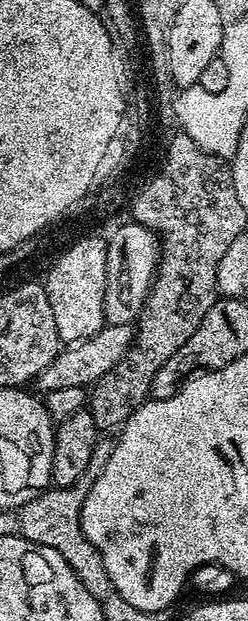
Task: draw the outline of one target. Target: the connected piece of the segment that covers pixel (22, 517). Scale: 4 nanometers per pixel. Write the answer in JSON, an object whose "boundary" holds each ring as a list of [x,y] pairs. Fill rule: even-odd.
{"boundary":[[[99,439],[92,451],[92,459],[88,459],[88,467],[84,470],[84,475],[80,475],[80,479],[72,483],[72,487],[48,488],[36,499],[24,503],[22,508],[17,510],[18,533],[32,543],[40,543],[44,547],[52,547],[52,551],[57,551],[63,557],[64,563],[68,563],[68,567],[76,571],[80,583],[84,583],[84,588],[93,597],[99,599],[110,596],[112,592],[110,580],[108,571],[104,568],[104,559],[100,559],[100,551],[96,551],[96,547],[92,547],[92,543],[88,543],[84,535],[80,523],[80,511],[84,499],[88,497],[88,491],[92,491],[92,483],[96,483],[96,479],[104,471],[113,450],[113,440]]]}

